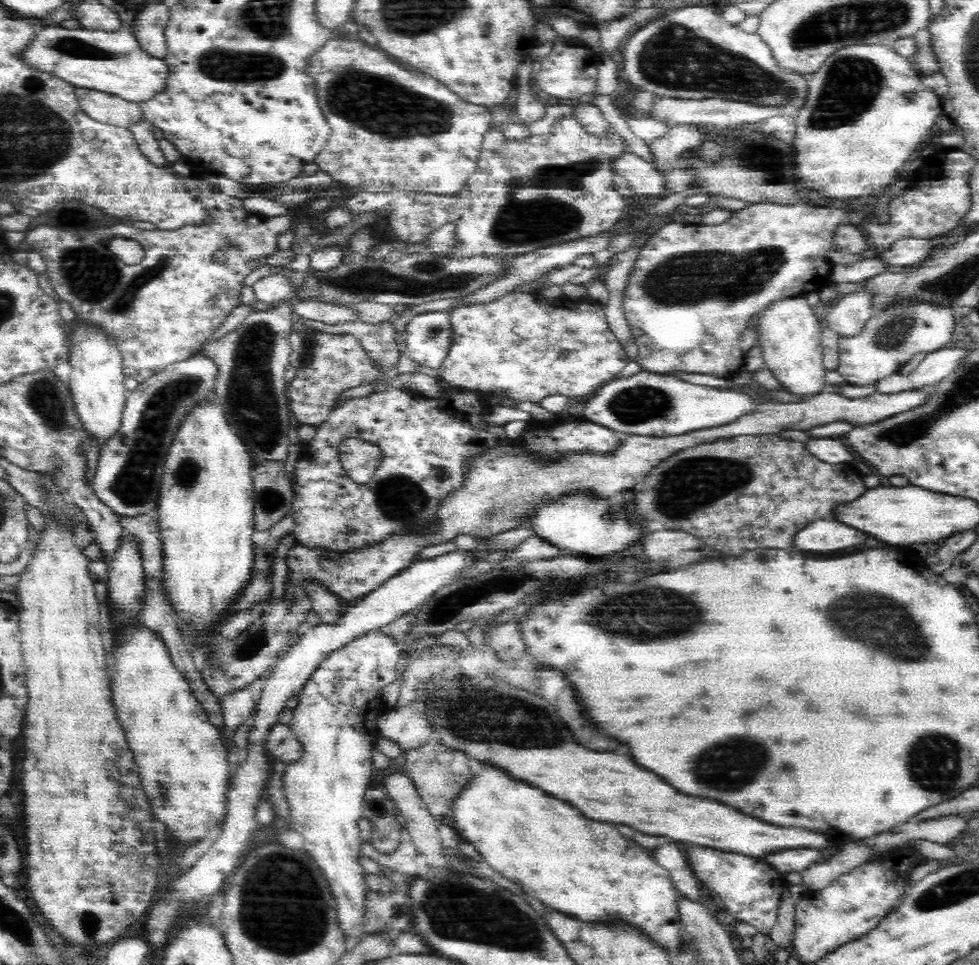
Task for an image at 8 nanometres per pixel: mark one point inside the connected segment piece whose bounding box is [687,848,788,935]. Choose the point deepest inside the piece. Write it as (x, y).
(751, 890)

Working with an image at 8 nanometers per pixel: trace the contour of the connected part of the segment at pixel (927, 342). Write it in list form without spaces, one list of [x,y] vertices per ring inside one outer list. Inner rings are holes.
[[[892,303],[885,311],[878,311],[860,334],[847,337],[839,335],[837,371],[846,383],[858,386],[866,386],[890,374],[900,373],[906,363],[914,358],[914,354],[931,353],[948,346],[956,326],[954,315],[954,308],[938,307],[934,303],[910,303],[909,307]]]

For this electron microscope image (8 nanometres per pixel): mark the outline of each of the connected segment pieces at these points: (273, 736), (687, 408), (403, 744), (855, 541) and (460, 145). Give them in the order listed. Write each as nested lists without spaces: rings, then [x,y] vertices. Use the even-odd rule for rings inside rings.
[[[276,723],[269,728],[266,735],[265,747],[274,759],[286,764],[295,761],[302,756],[303,748],[301,742],[296,738],[289,725]]]
[[[640,371],[628,377],[614,378],[597,391],[585,406],[584,416],[592,423],[626,435],[685,435],[730,424],[758,406],[757,400],[740,390],[696,385],[673,375],[653,372]]]
[[[418,700],[379,717],[376,726],[377,736],[395,740],[405,752],[432,740],[430,722],[422,716],[422,704]]]
[[[814,520],[804,530],[800,530],[796,534],[796,540],[793,540],[792,546],[796,544],[800,550],[812,550],[812,552],[836,552],[836,550],[854,548],[854,546],[862,544],[864,540],[866,540],[866,534],[858,532],[856,528],[850,528],[846,524],[838,524],[836,520]]]
[[[344,32],[344,34],[346,34],[344,38],[340,38],[340,34],[337,34],[333,39],[330,39],[309,61],[308,73],[314,78],[322,114],[326,117],[327,124],[331,128],[331,135],[326,147],[313,161],[318,166],[318,170],[328,172],[334,180],[340,180],[346,186],[360,186],[360,188],[348,188],[348,190],[352,190],[352,194],[362,191],[392,192],[396,190],[421,192],[427,195],[455,195],[460,192],[466,186],[468,177],[478,168],[477,161],[482,151],[485,132],[488,131],[490,125],[494,124],[491,108],[466,102],[461,96],[450,91],[442,82],[411,68],[412,72],[410,72],[404,66],[400,66],[396,60],[392,62],[388,58],[388,54],[384,54],[382,50],[366,46],[364,42],[356,42],[356,38],[350,36],[351,33]]]

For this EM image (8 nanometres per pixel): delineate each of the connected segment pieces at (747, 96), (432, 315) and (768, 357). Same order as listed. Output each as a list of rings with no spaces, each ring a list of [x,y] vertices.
[[[686,5],[668,11],[670,14],[666,16],[656,16],[658,20],[650,20],[632,33],[624,46],[624,72],[636,90],[666,99],[721,98],[756,106],[786,106],[792,113],[799,111],[809,92],[805,76],[795,75],[786,67],[778,67],[771,49],[758,34],[746,34],[738,26],[731,26],[716,11],[711,5]]]
[[[454,309],[424,312],[412,317],[403,334],[405,354],[420,365],[438,371],[452,344],[454,331],[450,312]]]
[[[790,296],[789,299],[770,303],[768,307],[759,312],[758,342],[762,349],[762,358],[766,361],[766,368],[782,382],[788,392],[798,396],[814,396],[824,390],[824,363],[822,362],[822,343],[819,339],[820,322],[812,307],[808,305],[807,298]]]

